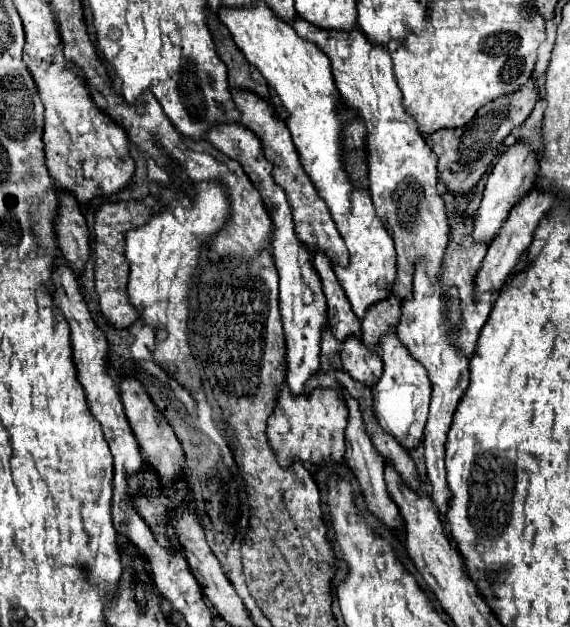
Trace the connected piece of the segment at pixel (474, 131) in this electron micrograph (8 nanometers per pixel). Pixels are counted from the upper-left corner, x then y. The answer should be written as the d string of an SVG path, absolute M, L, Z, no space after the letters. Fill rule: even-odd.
M529 81L517 93L503 95L497 101L491 101L485 107L481 107L477 111L477 115L473 117L473 121L467 123L465 127L439 129L435 133L423 135L425 143L439 157L439 179L445 181L449 193L453 193L453 195L471 193L471 189L477 185L477 181L489 169L491 161L497 157L499 147L503 145L503 139L529 117L535 103L537 103L537 93L535 93L533 83Z

